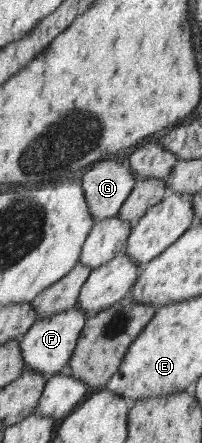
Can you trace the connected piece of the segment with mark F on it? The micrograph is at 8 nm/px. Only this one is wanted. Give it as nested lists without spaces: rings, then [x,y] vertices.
[[[79,303],[74,308],[60,314],[39,318],[34,326],[30,327],[27,334],[20,338],[26,368],[32,369],[36,373],[42,373],[48,379],[68,371],[69,363],[87,320],[87,313],[83,311]]]

